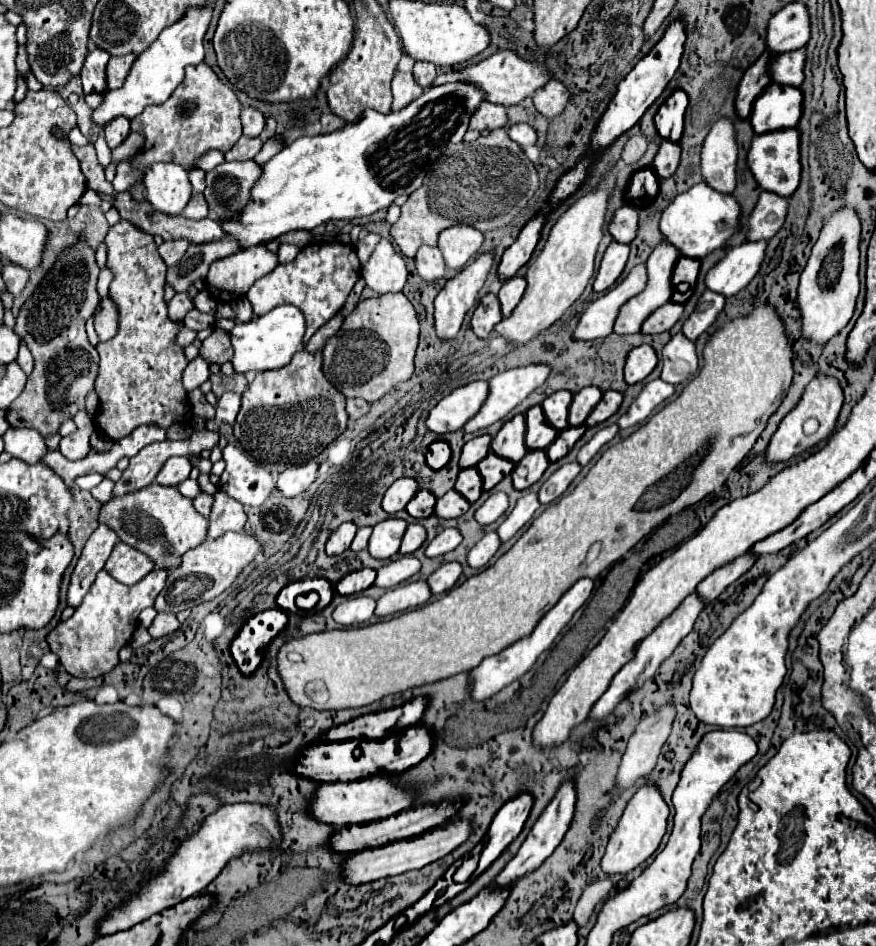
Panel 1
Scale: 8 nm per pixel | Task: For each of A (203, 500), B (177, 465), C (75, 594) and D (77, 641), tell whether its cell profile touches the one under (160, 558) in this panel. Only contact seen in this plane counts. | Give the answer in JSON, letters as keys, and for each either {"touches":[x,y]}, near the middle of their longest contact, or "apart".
{"A":{"touches":[197,509]},"B":{"touches":[165,485]},"C":{"touches":[112,528]},"D":{"touches":[162,568]}}

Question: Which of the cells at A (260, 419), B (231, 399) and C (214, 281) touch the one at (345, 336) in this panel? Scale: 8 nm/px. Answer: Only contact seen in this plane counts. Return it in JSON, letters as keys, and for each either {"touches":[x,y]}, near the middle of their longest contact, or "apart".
{"A":{"touches":[327,378]},"B":"apart","C":"apart"}

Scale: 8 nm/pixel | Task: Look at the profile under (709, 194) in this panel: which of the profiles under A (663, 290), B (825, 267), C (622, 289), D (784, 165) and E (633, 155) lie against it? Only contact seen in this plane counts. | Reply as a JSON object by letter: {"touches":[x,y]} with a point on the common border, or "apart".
{"A":{"touches":[673,245]},"B":"apart","C":"apart","D":"apart","E":"apart"}

